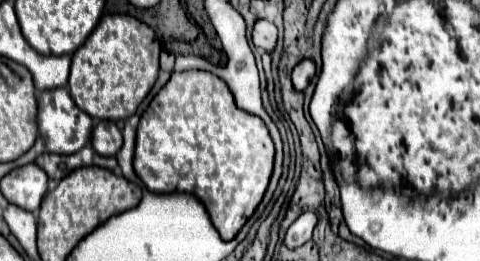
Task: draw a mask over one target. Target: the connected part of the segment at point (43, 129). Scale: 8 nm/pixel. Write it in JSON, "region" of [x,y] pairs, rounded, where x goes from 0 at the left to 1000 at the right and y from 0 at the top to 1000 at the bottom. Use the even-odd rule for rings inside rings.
{"region":[[[125,333],[125,341],[92,349],[79,372],[79,487],[83,487],[83,517],[96,540],[96,571],[104,586],[146,594],[154,579],[167,579],[188,540],[196,464],[188,441],[179,441],[171,418],[158,410],[158,395],[146,379],[142,341]]]}

